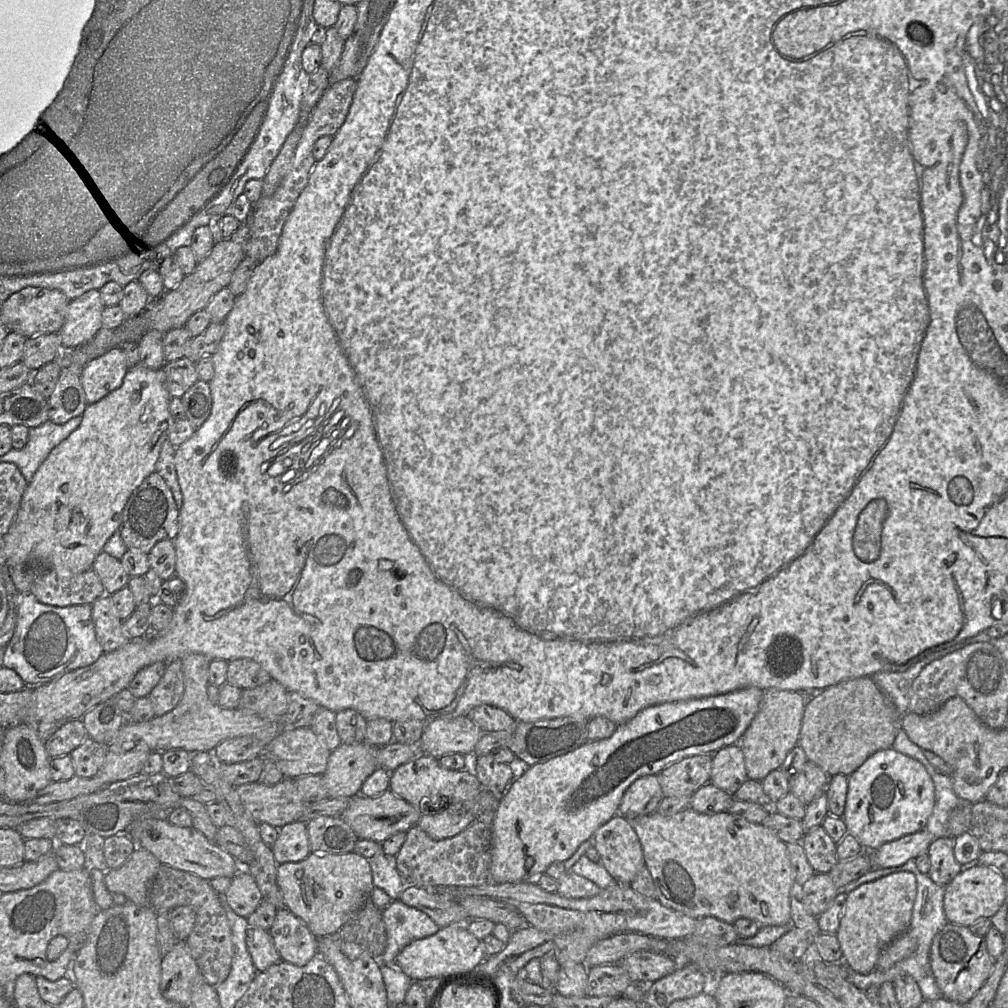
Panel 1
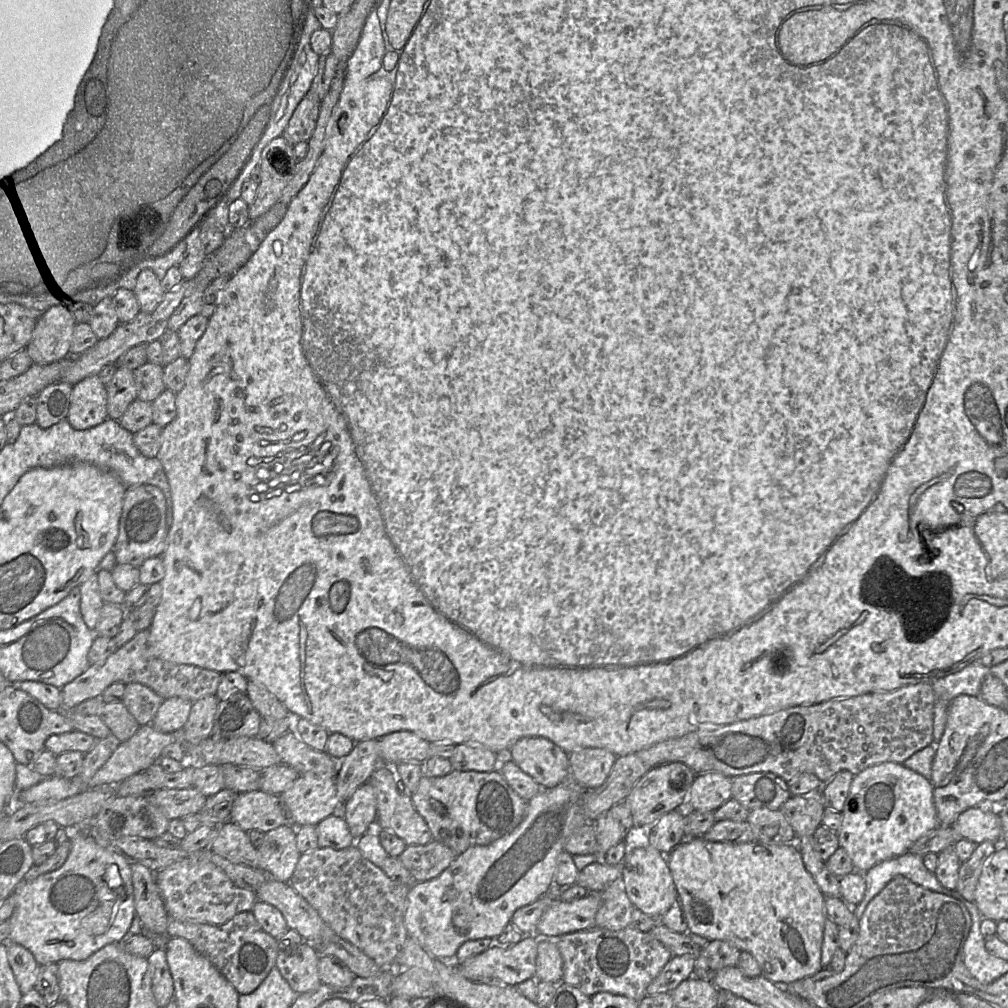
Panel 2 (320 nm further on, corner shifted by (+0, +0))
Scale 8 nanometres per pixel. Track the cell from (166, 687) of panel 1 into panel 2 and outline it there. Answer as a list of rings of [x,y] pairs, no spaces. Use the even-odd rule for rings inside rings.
[[[139,683],[126,684],[122,703],[140,726],[151,725],[163,699]]]

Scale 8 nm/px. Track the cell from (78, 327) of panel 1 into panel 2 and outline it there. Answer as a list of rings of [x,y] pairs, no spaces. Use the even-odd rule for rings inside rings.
[[[51,307],[37,319],[26,346],[32,363],[46,365],[70,354],[75,320],[68,308]]]

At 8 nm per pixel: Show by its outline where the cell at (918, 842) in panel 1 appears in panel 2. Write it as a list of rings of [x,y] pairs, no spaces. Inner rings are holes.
[[[976,806],[962,812],[951,826],[962,839],[967,839],[975,844],[984,841],[1000,843],[1002,837],[1002,825],[996,807]]]

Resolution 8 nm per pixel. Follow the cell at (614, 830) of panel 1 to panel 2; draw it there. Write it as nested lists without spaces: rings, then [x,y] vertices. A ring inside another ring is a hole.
[[[648,842],[630,847],[622,865],[620,884],[635,908],[653,918],[659,919],[678,900],[666,856],[648,845]]]

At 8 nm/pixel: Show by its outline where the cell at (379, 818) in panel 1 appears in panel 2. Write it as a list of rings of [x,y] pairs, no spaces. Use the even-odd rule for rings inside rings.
[[[261,790],[237,794],[229,821],[245,832],[259,830],[266,833],[280,826],[290,825],[279,795]]]

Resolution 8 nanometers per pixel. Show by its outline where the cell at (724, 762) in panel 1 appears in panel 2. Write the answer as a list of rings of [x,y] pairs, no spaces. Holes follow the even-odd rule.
[[[717,772],[696,775],[689,790],[684,809],[714,812],[732,798],[732,782]]]

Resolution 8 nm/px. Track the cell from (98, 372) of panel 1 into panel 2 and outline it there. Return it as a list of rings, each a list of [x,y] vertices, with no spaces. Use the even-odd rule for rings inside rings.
[[[98,375],[73,385],[67,420],[76,430],[97,426],[108,418],[107,390]]]

